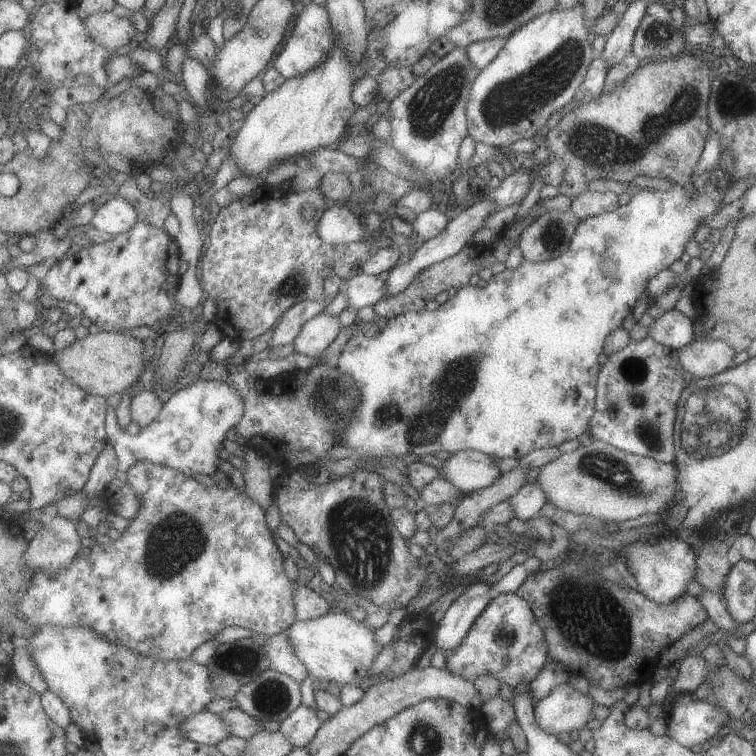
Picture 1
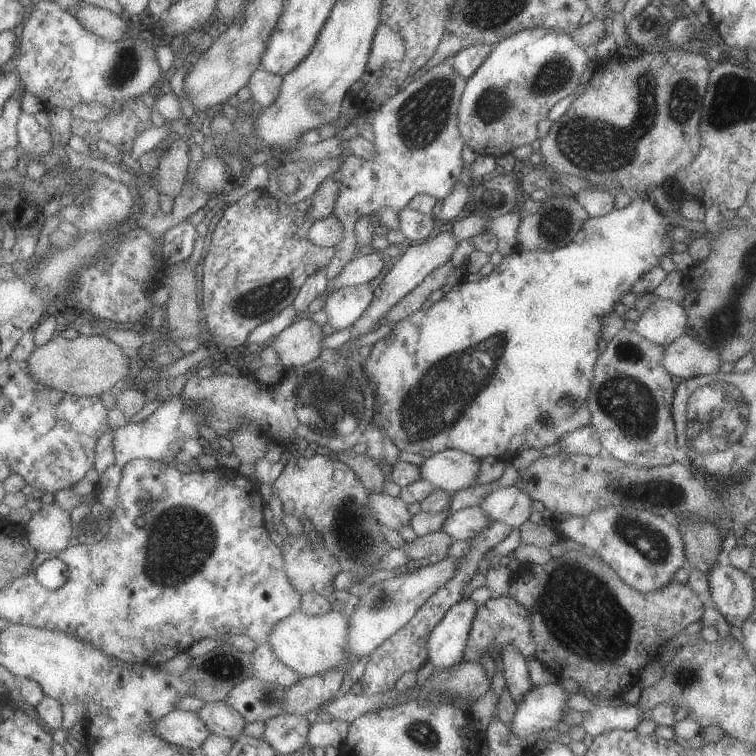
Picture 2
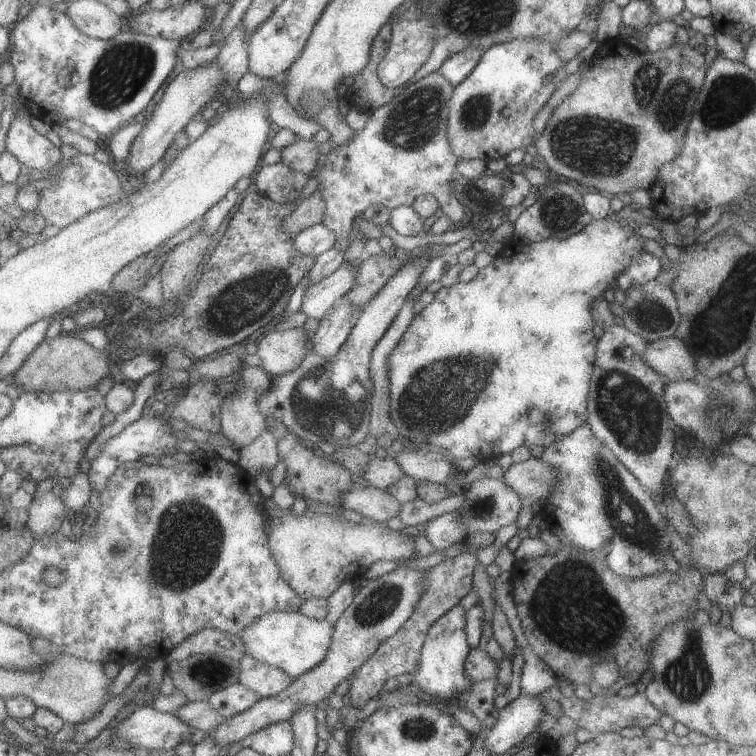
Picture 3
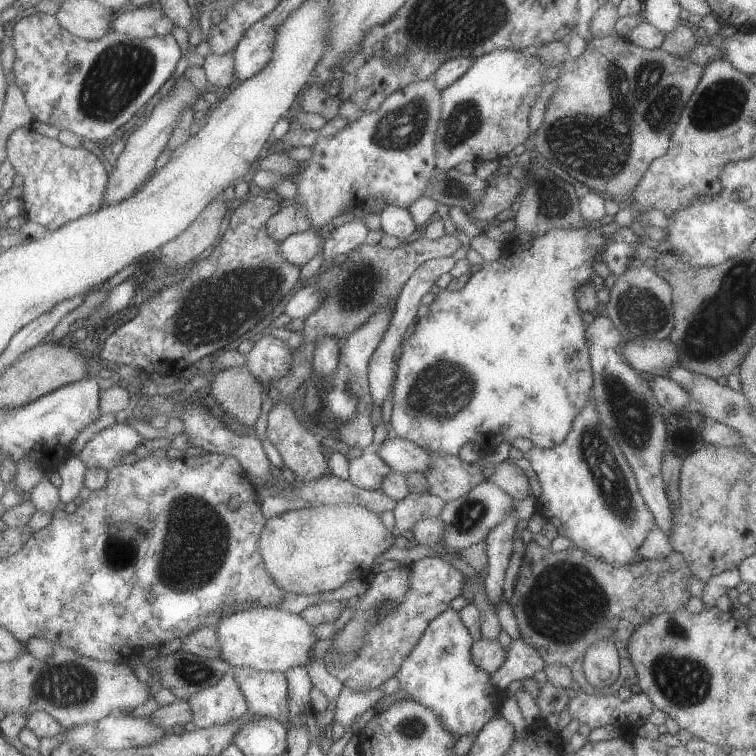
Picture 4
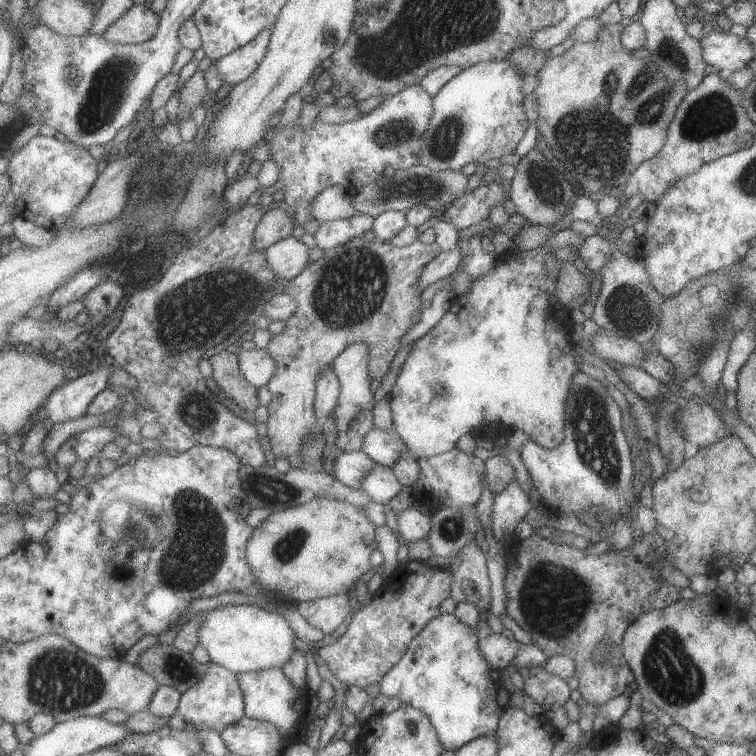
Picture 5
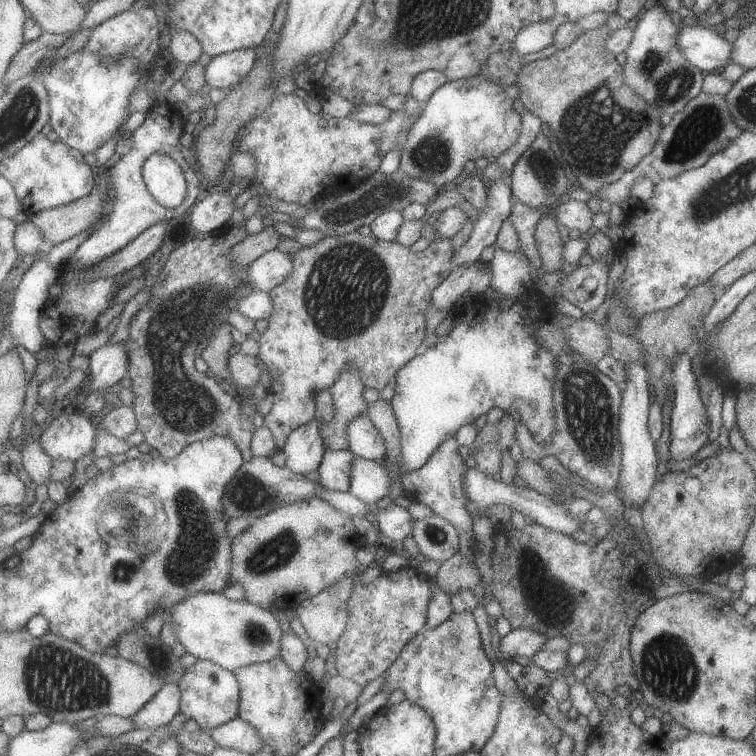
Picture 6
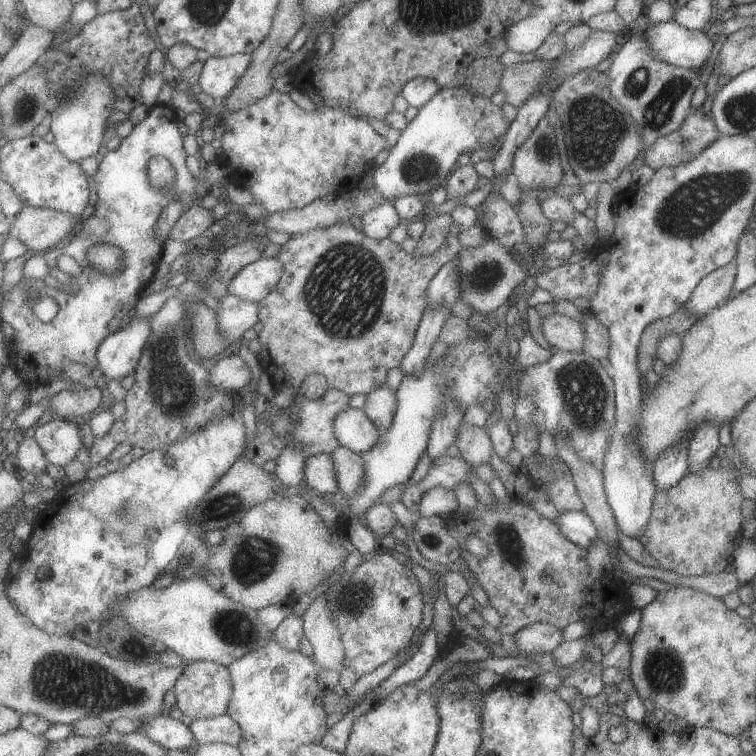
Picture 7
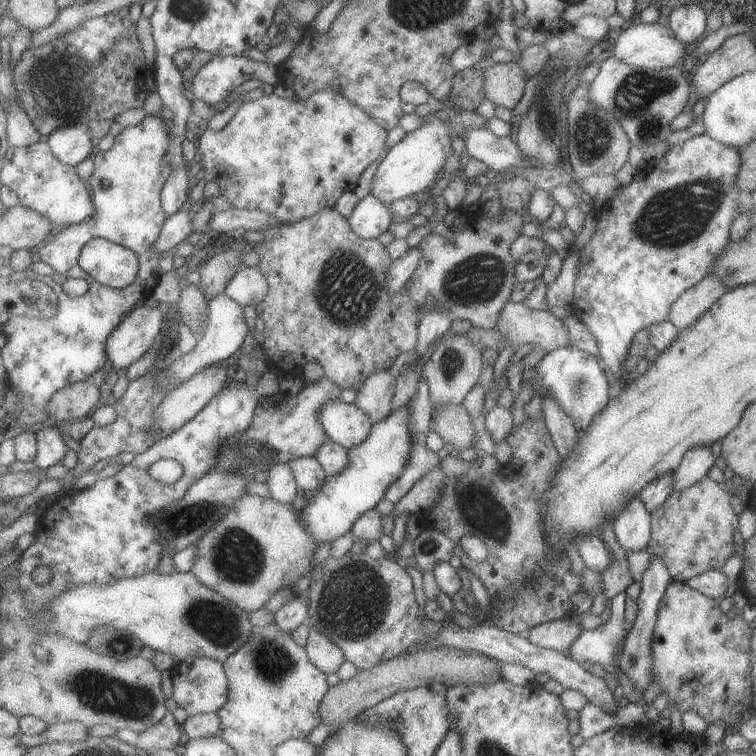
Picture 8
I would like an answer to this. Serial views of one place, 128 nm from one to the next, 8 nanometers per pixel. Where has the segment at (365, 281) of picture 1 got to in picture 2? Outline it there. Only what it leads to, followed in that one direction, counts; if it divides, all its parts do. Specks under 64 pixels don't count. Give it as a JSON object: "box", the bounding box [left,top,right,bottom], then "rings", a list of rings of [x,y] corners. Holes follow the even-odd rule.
{"box":[325,283,375,331],"rings":[[[363,283],[357,286],[346,286],[333,291],[326,301],[325,312],[328,322],[336,331],[354,324],[371,306],[375,298],[371,284]]]}

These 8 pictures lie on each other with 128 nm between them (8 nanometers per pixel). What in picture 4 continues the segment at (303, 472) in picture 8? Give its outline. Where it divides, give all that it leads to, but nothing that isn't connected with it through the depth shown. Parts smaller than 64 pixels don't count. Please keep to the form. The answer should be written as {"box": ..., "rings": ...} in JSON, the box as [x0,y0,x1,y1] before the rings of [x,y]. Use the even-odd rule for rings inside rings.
{"box":[349,449,391,490],"rings":[[[373,449],[356,452],[349,461],[349,480],[364,489],[382,490],[383,480],[391,471],[391,465]]]}

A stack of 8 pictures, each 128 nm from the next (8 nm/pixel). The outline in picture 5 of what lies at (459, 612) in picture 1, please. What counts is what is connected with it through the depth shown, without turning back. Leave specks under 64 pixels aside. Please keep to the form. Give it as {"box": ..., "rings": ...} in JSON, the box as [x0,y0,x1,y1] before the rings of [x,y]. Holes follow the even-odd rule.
{"box":[358,612,510,750],"rings":[[[455,612],[435,617],[410,644],[406,655],[384,676],[380,695],[358,715],[358,722],[368,721],[381,700],[393,696],[403,704],[424,710],[438,728],[444,749],[459,750],[465,744],[499,730],[503,713],[510,708],[508,688],[500,671],[493,670],[479,646],[478,632],[467,626]]]}

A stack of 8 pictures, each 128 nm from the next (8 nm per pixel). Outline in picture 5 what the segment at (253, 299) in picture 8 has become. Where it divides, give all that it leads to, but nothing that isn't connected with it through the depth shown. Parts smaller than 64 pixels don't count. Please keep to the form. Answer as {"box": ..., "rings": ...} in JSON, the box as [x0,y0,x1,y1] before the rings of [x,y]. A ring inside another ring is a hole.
{"box":[266,234,311,284],"rings":[[[297,234],[276,242],[266,251],[269,266],[282,278],[284,284],[298,277],[311,262],[309,246]]]}

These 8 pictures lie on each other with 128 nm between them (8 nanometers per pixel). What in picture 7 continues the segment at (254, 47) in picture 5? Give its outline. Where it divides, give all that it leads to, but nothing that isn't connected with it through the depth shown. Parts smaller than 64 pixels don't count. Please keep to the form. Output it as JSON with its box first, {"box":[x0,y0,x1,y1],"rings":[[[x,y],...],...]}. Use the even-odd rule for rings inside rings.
{"box":[200,53,252,102],"rings":[[[239,53],[230,57],[209,57],[205,63],[200,86],[216,102],[222,102],[250,69],[252,54]]]}

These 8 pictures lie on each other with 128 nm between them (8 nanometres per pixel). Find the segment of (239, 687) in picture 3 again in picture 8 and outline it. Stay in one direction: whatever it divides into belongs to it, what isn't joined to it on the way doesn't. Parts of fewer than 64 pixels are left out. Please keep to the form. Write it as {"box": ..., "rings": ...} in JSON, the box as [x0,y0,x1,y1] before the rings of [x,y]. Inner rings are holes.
{"box":[171,657,229,716],"rings":[[[191,657],[179,661],[171,670],[174,686],[174,700],[189,716],[217,713],[229,700],[229,681],[221,661],[205,657]]]}

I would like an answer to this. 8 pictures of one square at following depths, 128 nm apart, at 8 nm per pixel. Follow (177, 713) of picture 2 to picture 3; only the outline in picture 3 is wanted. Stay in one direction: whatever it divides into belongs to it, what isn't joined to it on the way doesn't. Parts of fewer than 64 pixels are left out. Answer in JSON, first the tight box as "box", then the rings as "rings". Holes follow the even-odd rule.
{"box":[109,706,193,752],"rings":[[[151,706],[137,709],[137,712],[122,720],[115,719],[109,726],[112,727],[113,733],[127,739],[136,749],[163,749],[172,752],[172,749],[177,748],[183,740],[189,742],[193,738],[193,727],[179,715],[163,713]]]}

